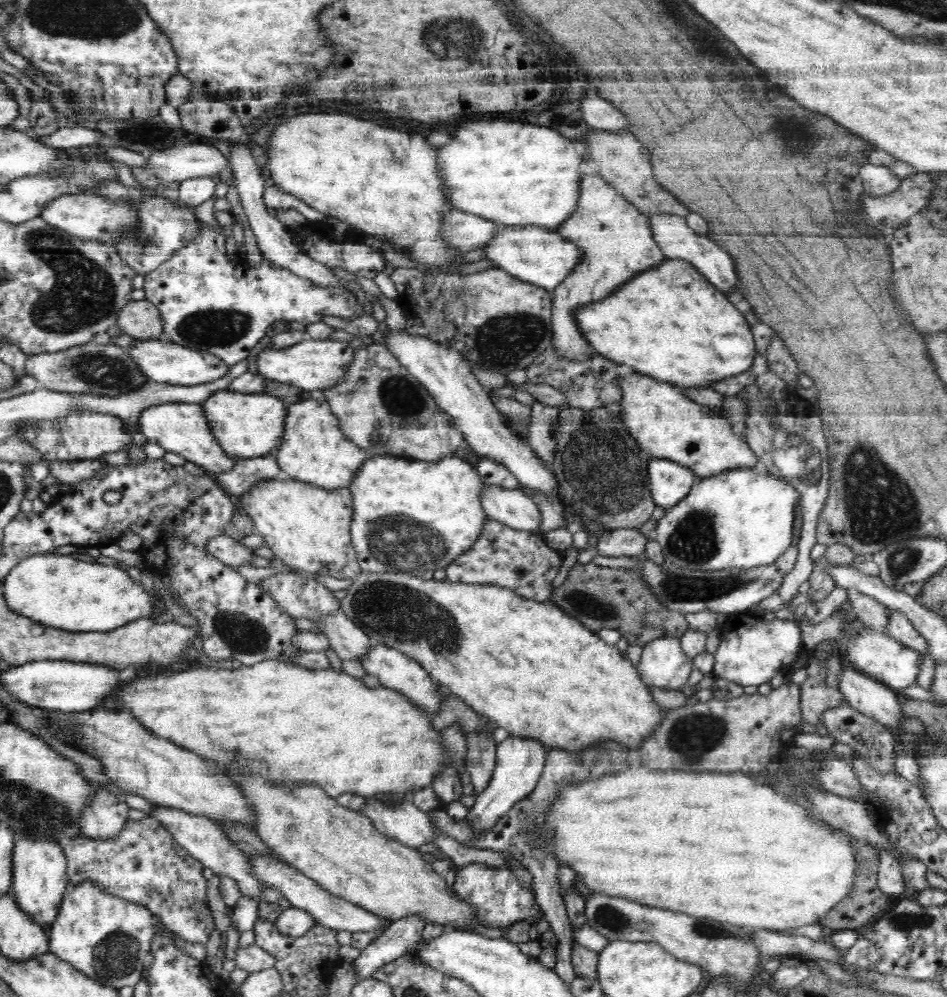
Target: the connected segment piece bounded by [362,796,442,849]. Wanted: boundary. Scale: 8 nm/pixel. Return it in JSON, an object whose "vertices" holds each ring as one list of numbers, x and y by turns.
{"vertices":[[374,796,365,800,367,806,362,809,362,814,372,820,378,831,396,842,418,849,422,844,434,842,434,838,442,833,432,823,430,815,416,808,410,798,392,808,375,800]]}

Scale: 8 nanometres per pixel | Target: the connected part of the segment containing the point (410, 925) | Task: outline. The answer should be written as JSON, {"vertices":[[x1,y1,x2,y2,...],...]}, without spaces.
{"vertices":[[410,914,406,918,390,922,389,927,373,940,352,962,354,972,358,974,358,981,372,978,372,974,402,956,411,953,411,947,422,936,425,922,417,915]]}

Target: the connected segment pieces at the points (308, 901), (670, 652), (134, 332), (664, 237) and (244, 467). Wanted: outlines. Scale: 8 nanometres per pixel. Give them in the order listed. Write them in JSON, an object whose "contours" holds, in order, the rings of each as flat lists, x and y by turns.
{"contours":[[[246,854,246,859,250,861,254,875,260,879,260,883,265,888,272,887,278,889,282,896,291,902,292,907,305,910,318,923,324,926,328,926,334,930,348,930,351,933,358,931,374,933,384,926,384,919,378,918,377,914,368,912,343,898,334,896,331,892,322,888,313,878,308,878,308,876,302,874,299,870,282,861,282,859,275,860,269,854,258,854,258,856]],[[657,638,643,646,637,672,651,688,680,689,694,670,693,656,682,650,679,638]],[[145,298,130,301,119,314,118,328,136,340,157,339,164,332,161,311]],[[661,215,649,218,652,226,653,238,668,259,682,259,688,261,700,274,708,279,718,290,728,294,737,289,738,276,735,261,718,243,705,235,696,234,686,222,685,217]],[[274,453,256,457,253,461,242,460,233,469,214,475,214,479,222,489,230,494,240,496,249,491,260,480,276,479,283,475]]]}

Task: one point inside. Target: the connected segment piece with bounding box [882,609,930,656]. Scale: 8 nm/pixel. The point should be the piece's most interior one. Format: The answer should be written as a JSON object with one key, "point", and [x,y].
{"point":[899,627]}

